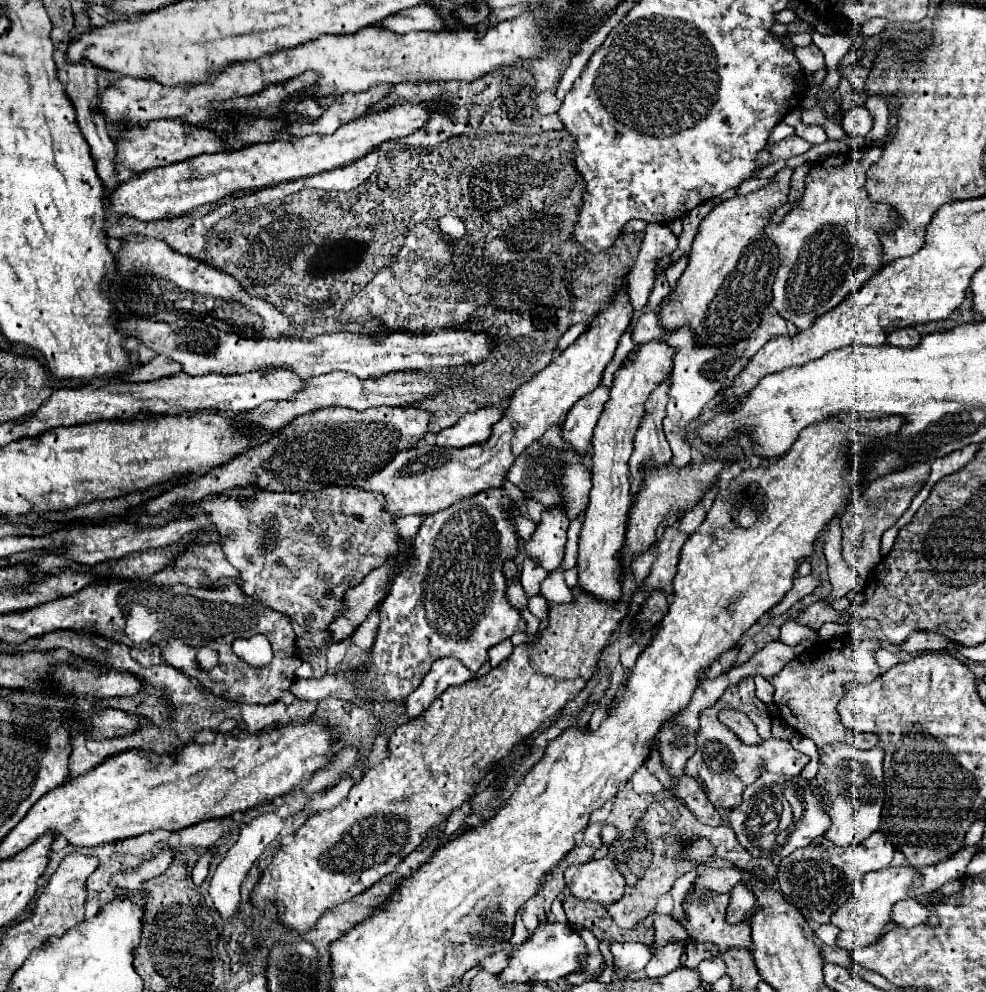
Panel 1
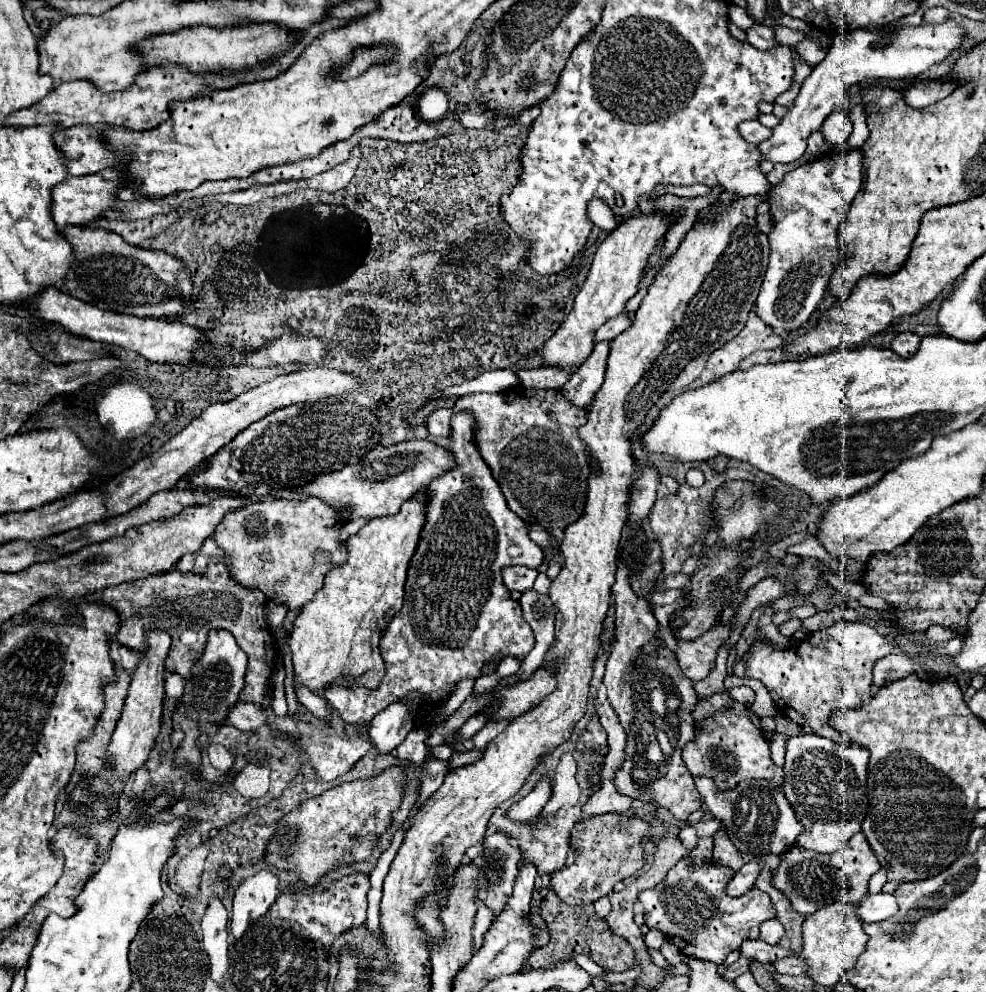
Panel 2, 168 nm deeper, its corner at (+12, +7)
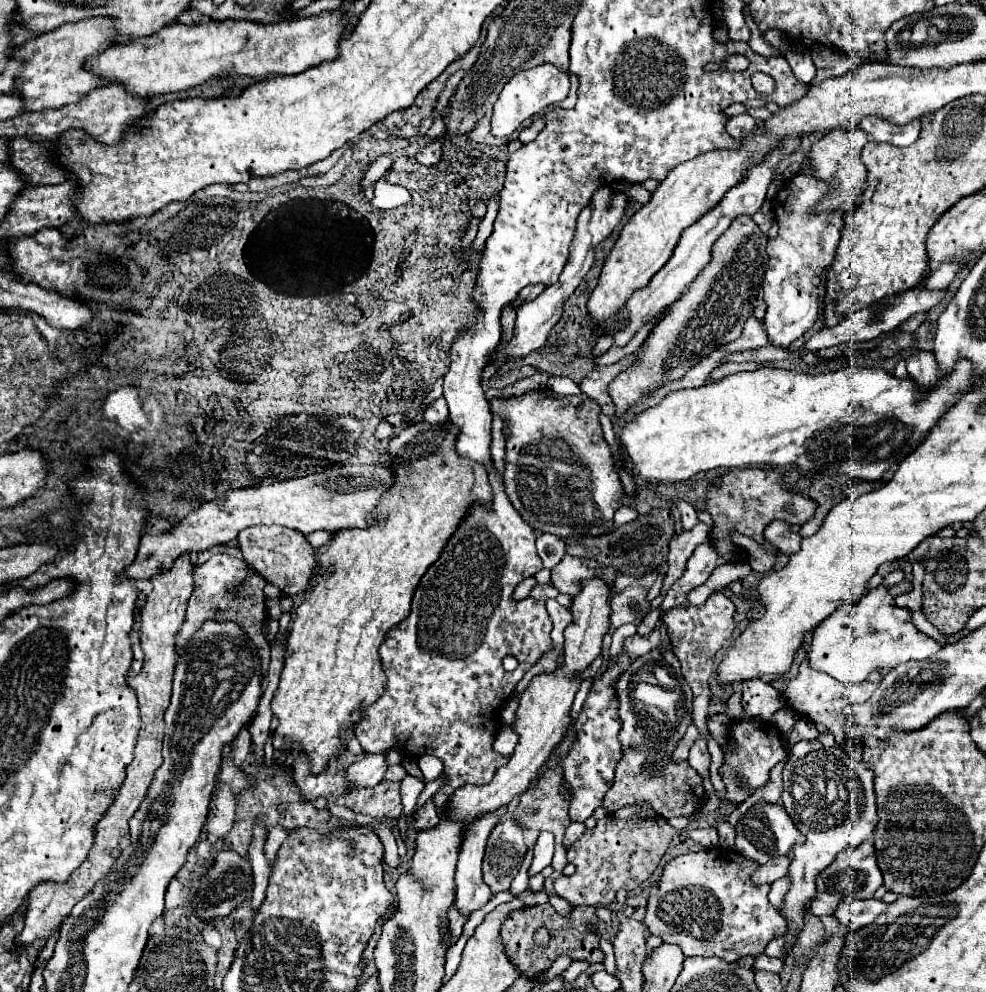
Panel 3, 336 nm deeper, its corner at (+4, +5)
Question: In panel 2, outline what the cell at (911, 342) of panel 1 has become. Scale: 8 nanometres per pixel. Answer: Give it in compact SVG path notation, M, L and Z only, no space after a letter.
M898 332L894 334L890 348L900 356L910 358L918 350L918 344L920 344L920 336L916 332Z

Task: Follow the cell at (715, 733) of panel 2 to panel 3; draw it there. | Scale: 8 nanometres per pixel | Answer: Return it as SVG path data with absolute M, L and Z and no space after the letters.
M734 720L730 728L730 736L736 738L738 748L734 752L724 754L724 764L720 768L720 776L726 786L726 800L732 804L744 802L756 788L768 782L770 768L786 758L786 750L782 746L782 734L772 722L756 720L756 722L740 722Z

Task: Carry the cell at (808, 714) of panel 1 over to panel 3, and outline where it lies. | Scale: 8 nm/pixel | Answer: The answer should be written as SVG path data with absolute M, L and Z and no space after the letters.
M804 660L800 664L800 672L796 678L780 678L776 682L772 682L772 686L782 694L782 698L786 700L786 704L796 710L802 718L814 722L814 724L822 724L826 726L832 734L834 734L834 740L836 744L844 744L846 740L846 714L844 714L844 708L854 704L854 702L866 702L874 690L878 688L882 680L882 674L880 672L874 672L870 674L862 684L842 684L842 682L836 682L834 678L830 678L828 674L824 672L816 672L808 666L808 662Z

